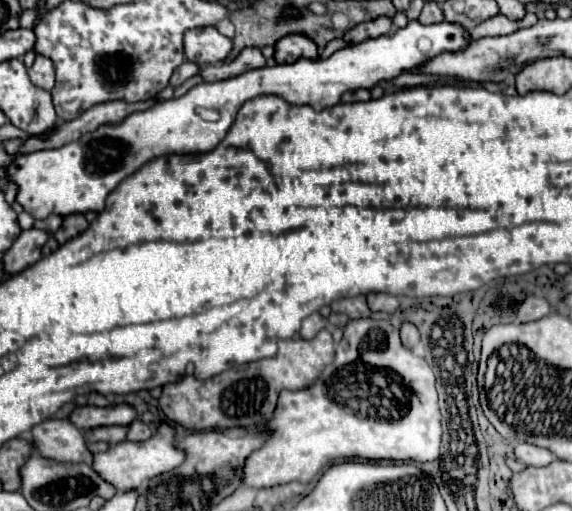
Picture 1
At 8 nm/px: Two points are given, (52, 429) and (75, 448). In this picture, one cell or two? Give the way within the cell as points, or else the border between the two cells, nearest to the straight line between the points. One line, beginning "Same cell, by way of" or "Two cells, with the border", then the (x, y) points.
Same cell, by way of (65, 433)

